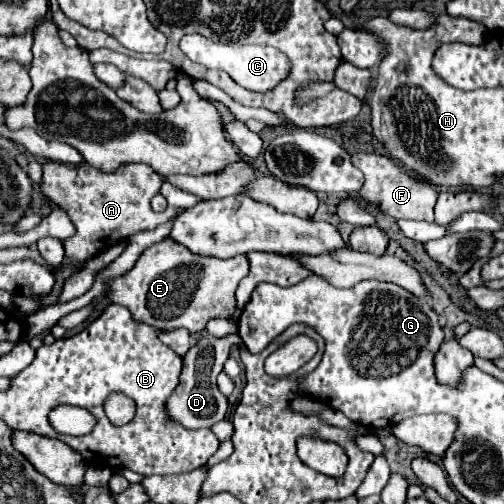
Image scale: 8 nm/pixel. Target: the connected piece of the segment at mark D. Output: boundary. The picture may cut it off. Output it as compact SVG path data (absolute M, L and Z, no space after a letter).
M202 336L196 346L184 356L184 368L180 374L180 384L172 392L172 396L166 402L168 414L172 420L182 424L184 428L210 428L212 424L220 422L228 414L228 400L226 396L218 390L216 376L222 372L222 366L230 354L230 336L228 338L212 338L212 336Z

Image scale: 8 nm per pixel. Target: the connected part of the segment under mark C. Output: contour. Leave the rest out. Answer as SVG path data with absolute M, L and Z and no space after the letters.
M218 44L226 72L244 88L266 92L288 74L288 58L272 46L230 46Z

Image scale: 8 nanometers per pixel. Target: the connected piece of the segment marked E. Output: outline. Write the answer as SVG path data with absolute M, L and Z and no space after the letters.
M166 238L144 250L128 274L108 280L106 298L126 306L136 320L148 322L154 330L174 330L184 326L188 332L196 334L204 330L212 318L236 322L232 318L238 310L234 292L246 274L248 256L244 254L226 260L192 254L178 242L172 242L172 238Z

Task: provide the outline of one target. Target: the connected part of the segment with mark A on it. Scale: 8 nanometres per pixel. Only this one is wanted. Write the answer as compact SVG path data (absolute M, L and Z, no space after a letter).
M44 162L42 164L42 182L40 192L52 200L54 204L70 210L70 220L76 226L76 234L64 240L66 260L84 264L86 260L98 256L106 248L126 240L128 236L156 228L158 224L170 220L180 214L182 208L169 206L164 212L154 212L150 206L152 196L158 192L160 178L158 174L144 164L124 164L120 170L104 172L100 168L88 166L82 162L80 166L66 166L60 162Z

